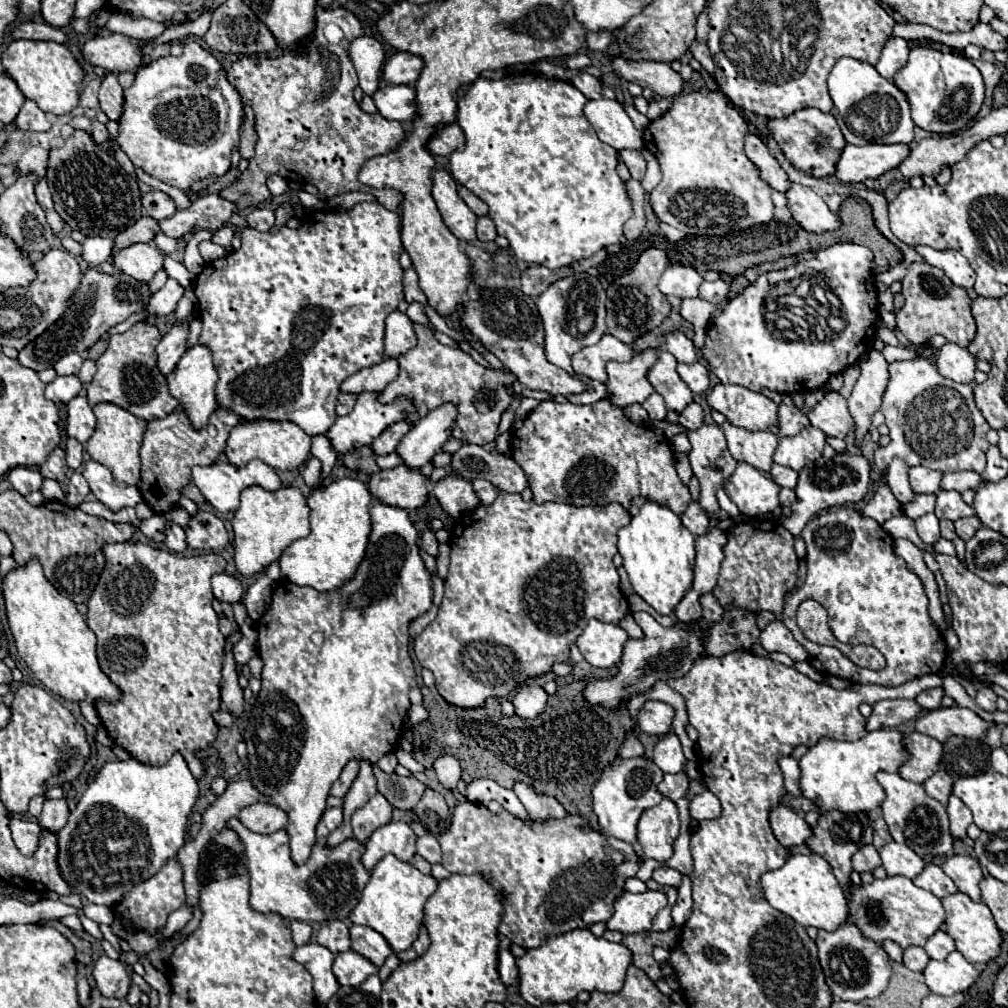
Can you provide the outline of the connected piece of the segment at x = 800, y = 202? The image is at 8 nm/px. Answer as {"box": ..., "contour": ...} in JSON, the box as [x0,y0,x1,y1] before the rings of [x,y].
{"box":[787,184,841,232],"contour":[[[793,184],[787,192],[789,210],[793,218],[807,230],[807,232],[825,232],[837,230],[841,226],[841,218],[829,210],[827,202],[817,196],[811,188],[801,184]]]}

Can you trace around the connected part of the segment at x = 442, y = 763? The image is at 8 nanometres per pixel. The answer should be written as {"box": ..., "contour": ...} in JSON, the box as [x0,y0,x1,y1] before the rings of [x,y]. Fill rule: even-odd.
{"box":[433,756,461,788],"contour":[[[441,756],[433,762],[433,770],[439,778],[439,782],[445,786],[445,788],[455,788],[457,786],[457,780],[461,778],[461,768],[459,768],[459,762],[453,758],[453,756]]]}

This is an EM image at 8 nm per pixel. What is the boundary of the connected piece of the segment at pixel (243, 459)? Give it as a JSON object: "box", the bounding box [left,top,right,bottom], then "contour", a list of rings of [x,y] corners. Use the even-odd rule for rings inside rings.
{"box":[225,418,311,470],"contour":[[[257,418],[257,422],[239,422],[227,440],[225,454],[231,464],[245,466],[249,460],[263,460],[265,464],[279,470],[295,470],[309,458],[311,452],[311,436],[307,436],[295,422],[281,420],[269,422],[265,418]]]}

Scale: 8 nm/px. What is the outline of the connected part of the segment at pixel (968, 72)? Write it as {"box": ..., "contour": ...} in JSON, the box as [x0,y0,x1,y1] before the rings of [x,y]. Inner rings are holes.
{"box":[893,46,983,134],"contour":[[[917,46],[911,50],[907,64],[895,74],[893,80],[909,98],[913,122],[933,134],[963,130],[977,116],[983,104],[983,76],[975,64],[961,54]]]}

